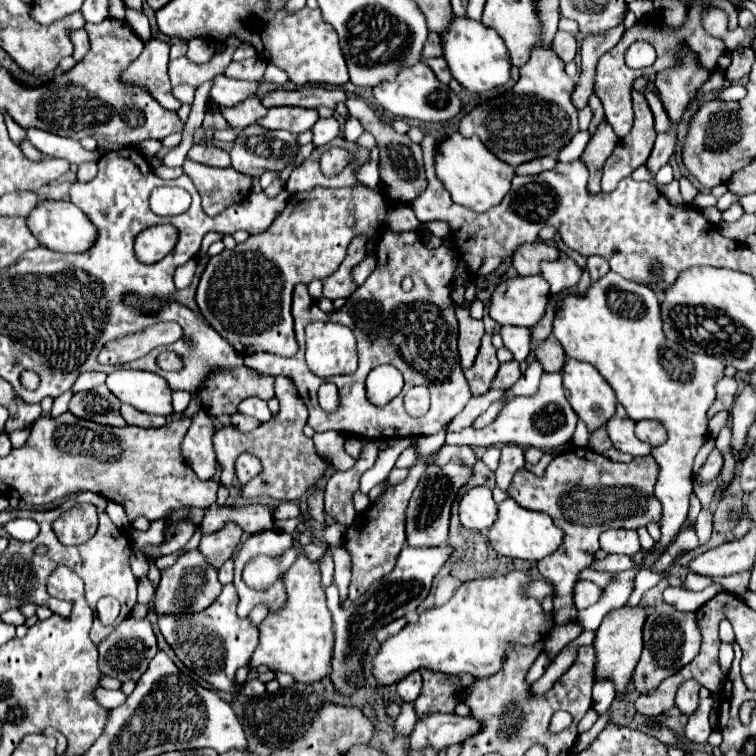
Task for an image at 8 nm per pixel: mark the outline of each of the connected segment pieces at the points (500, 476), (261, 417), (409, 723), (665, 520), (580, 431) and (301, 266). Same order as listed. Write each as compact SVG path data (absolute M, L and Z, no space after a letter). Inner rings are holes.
M504 445L502 447L502 457L500 457L500 465L498 469L494 471L496 475L496 487L500 491L508 491L508 485L514 477L514 473L518 469L522 469L526 465L524 461L524 453L522 453L522 447L518 445Z
M248 397L248 399L244 399L244 401L240 403L238 411L244 413L244 415L252 415L252 417L258 419L260 423L266 423L268 419L272 419L272 413L270 413L266 401L262 401L262 399L258 399L258 397Z
M402 703L402 713L396 719L396 731L402 735L408 735L412 731L416 723L416 711L414 711L414 703Z
M606 273L598 281L592 281L590 287L584 293L568 295L564 297L560 309L556 311L554 319L554 337L560 341L560 345L566 351L566 357L574 357L578 361L586 361L598 369L598 373L608 381L608 385L614 389L618 401L624 405L626 413L634 419L656 419L662 423L668 431L668 441L656 449L652 449L652 457L658 463L658 479L654 485L654 495L662 505L662 517L660 517L660 529L662 537L656 541L652 549L640 549L636 555L632 555L634 563L640 563L648 553L662 553L672 539L678 535L682 523L688 515L688 497L692 493L692 463L698 453L698 449L708 439L708 419L706 411L712 405L716 391L716 381L724 375L724 363L706 357L706 355L692 355L682 357L682 351L678 353L678 345L668 343L662 335L662 319L660 319L660 305L656 295L638 283L626 281L616 273ZM684 365L692 365L692 373L688 381L684 381Z
M578 421L578 425L576 425L576 431L574 431L574 437L572 437L572 443L576 445L576 447L586 447L588 445L588 427L584 427L582 425L582 421Z
M367 186L326 189L314 187L304 193L294 193L284 211L272 221L268 231L250 235L244 243L236 245L234 251L224 249L220 255L210 257L196 290L196 303L204 319L240 353L252 355L258 351L270 351L276 355L292 357L298 351L292 325L292 289L298 283L310 283L312 279L324 279L332 275L346 257L346 247L352 237L364 235L368 241L375 238L376 230L386 217L384 196Z

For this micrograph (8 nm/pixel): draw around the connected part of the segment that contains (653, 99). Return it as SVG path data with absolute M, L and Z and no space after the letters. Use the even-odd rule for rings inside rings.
M648 93L648 95L646 95L646 99L648 99L648 105L650 105L652 113L654 113L656 133L666 133L668 129L672 129L672 121L668 119L668 113L664 111L662 101L660 101L656 95L652 95L652 93Z

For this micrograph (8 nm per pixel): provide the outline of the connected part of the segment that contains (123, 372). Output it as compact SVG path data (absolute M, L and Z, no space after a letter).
M116 369L106 379L108 389L122 401L138 411L154 415L172 415L172 397L168 383L156 375L136 369Z

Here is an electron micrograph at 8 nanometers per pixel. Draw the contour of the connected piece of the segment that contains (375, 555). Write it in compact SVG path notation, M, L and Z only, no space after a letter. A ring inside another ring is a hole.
M424 463L410 467L408 477L402 483L388 489L376 503L372 503L366 511L358 513L354 523L346 529L344 549L352 557L352 581L350 581L350 593L348 593L350 601L354 601L358 595L362 595L372 581L382 579L384 575L388 575L394 569L396 555L404 547L404 509L424 471L426 471Z

